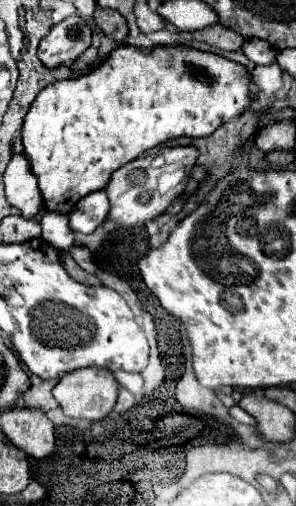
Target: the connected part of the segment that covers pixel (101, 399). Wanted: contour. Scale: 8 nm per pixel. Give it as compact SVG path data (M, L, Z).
M80 368L76 372L64 374L52 390L60 408L70 418L86 418L86 420L102 420L108 416L118 398L118 382L112 372L104 372L104 368Z

